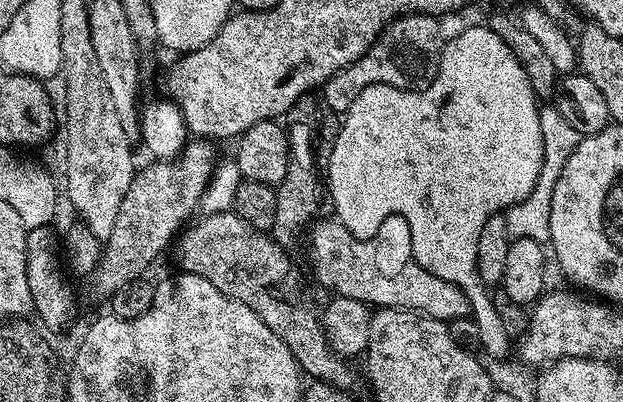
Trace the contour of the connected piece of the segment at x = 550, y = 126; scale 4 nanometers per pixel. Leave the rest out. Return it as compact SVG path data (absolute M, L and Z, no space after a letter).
M547 103L539 110L539 122L543 128L543 166L539 172L533 191L521 203L512 205L506 210L507 235L511 239L533 239L540 243L550 242L549 210L553 208L553 187L557 187L557 179L561 179L561 171L565 171L565 163L569 163L569 155L579 145L581 134L569 119L564 119L554 104Z

